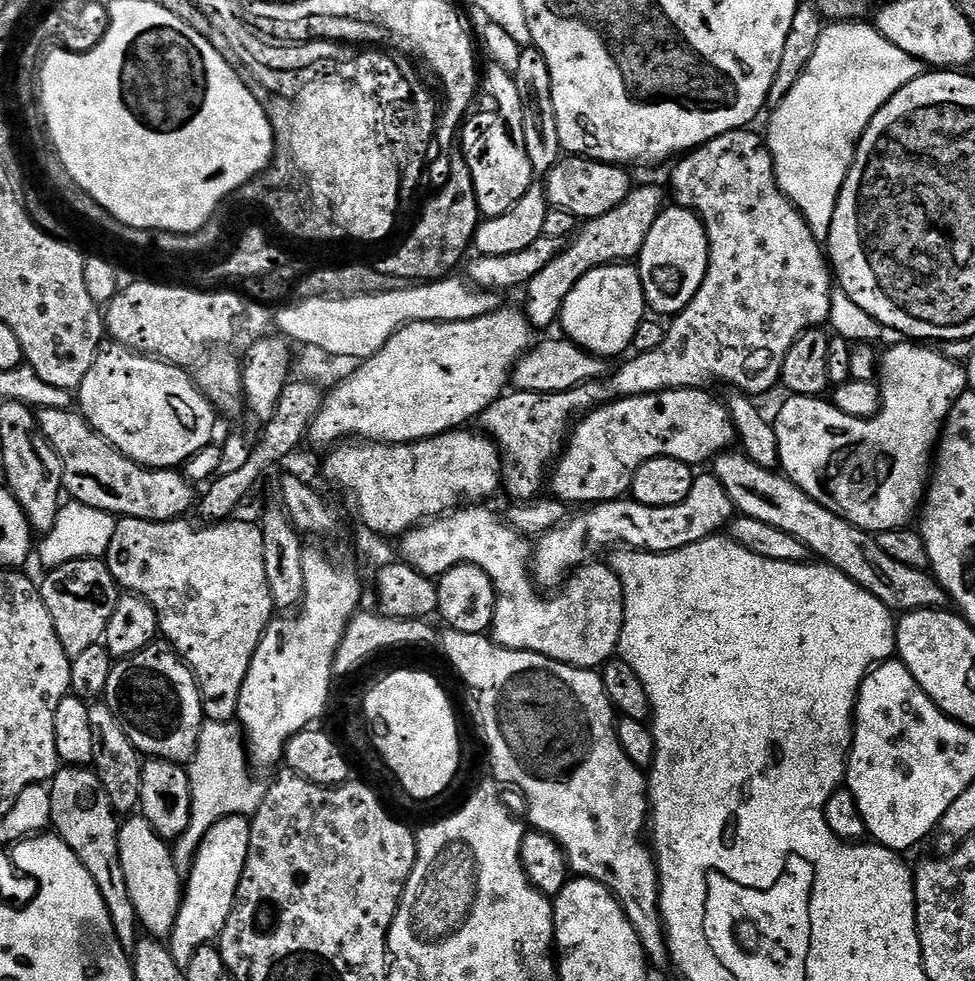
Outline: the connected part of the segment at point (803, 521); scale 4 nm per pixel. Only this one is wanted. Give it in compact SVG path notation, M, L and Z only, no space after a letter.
M729 450L720 453L714 461L714 474L718 482L730 494L732 507L741 516L758 518L769 526L778 526L786 534L794 534L817 561L837 568L846 578L850 578L862 590L874 594L893 613L920 612L923 608L939 609L946 593L936 581L931 571L914 566L902 566L895 558L890 558L882 546L878 546L875 535L865 532L863 528L846 522L838 514L826 510L810 494L806 494L793 480L779 471L758 466L743 451Z

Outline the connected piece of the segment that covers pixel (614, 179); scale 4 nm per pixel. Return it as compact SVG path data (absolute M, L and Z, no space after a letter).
M569 155L561 159L546 174L546 195L553 208L561 208L587 222L614 210L632 193L634 181L628 177L629 169L619 164L603 164L583 156Z

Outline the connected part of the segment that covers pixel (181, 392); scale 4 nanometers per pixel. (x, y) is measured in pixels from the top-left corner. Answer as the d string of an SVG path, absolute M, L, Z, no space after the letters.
M101 343L94 366L90 366L90 374L82 378L78 395L80 395L78 411L88 421L88 425L141 468L179 469L190 457L198 454L198 450L207 448L213 443L212 435L216 432L218 412L211 401L203 395L195 379L185 369L177 368L175 364L142 356L139 352L131 352L121 344Z

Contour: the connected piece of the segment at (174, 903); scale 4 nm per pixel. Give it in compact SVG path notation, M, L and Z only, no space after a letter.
M132 814L121 823L118 842L122 874L126 874L130 902L134 902L136 919L141 929L152 938L171 937L182 899L182 872L176 867L176 858L169 841L163 840L144 816Z

